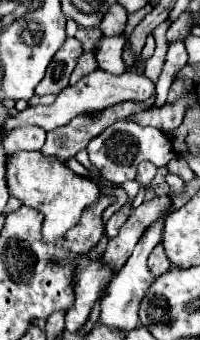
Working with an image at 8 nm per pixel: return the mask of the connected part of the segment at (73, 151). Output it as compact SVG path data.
M123 101L117 105L111 105L107 111L101 111L97 115L85 115L75 117L69 125L57 127L47 133L47 141L41 149L45 157L57 157L59 161L67 163L71 157L77 155L79 149L87 147L87 143L97 137L109 123L115 123L123 117L129 117L133 113L139 113L145 109L145 103L135 101Z

